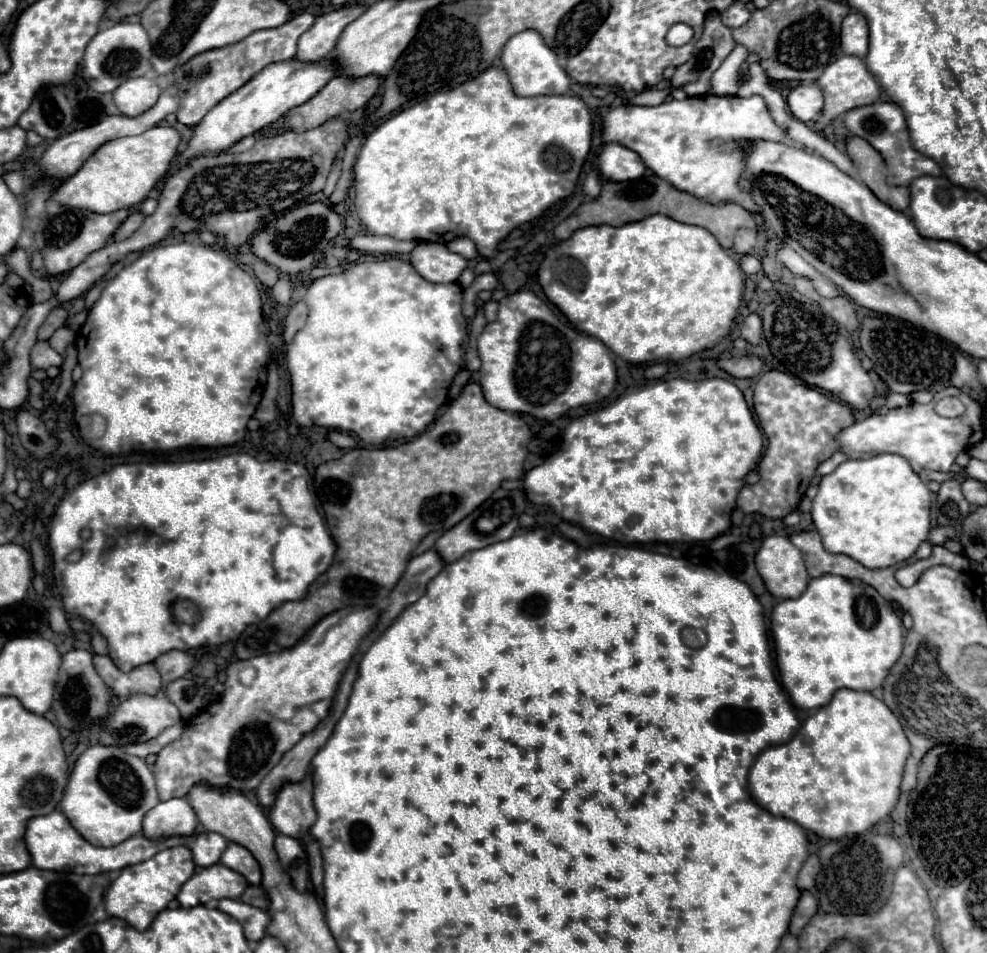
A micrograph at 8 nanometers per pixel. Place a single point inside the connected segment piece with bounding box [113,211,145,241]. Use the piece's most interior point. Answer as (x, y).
(133, 222)

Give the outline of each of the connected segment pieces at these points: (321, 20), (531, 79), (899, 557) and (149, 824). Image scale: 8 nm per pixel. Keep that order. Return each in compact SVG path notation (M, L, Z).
M355 3L355 5L345 5L345 7L339 7L331 13L317 17L315 25L299 37L297 59L321 61L321 59L329 57L331 51L335 49L337 39L343 33L343 29L351 21L355 21L365 9L367 7L363 3Z
M533 29L521 31L505 43L501 53L501 65L507 69L513 91L517 95L563 95L569 91L571 81L565 69L559 67L557 55L545 45L543 37Z
M881 453L871 459L849 459L841 463L833 473L825 475L813 499L811 517L829 553L843 553L865 567L883 569L883 567L891 567L913 557L921 541L927 539L929 529L931 529L929 497L931 497L929 487L911 469L907 459L895 453Z
M185 797L169 799L153 807L143 819L143 831L149 839L191 835L197 827L197 815Z

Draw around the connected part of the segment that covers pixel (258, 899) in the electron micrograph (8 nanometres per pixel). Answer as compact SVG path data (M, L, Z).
M247 887L245 893L241 895L241 901L251 905L251 907L259 907L259 909L267 909L269 907L269 899L265 897L261 887Z

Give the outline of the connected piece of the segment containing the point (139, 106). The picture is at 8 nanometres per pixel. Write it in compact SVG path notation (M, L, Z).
M149 77L127 79L117 91L113 91L113 101L117 109L127 117L137 117L145 113L159 99L161 87Z

